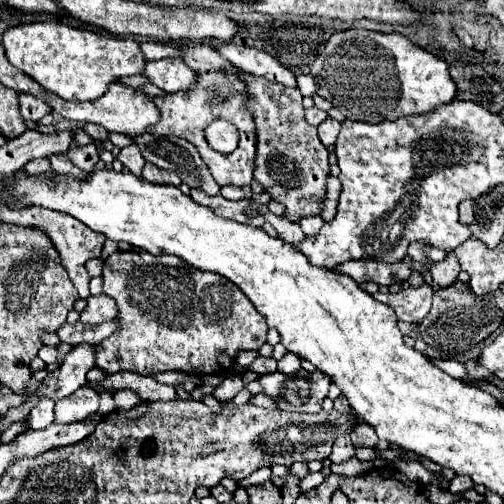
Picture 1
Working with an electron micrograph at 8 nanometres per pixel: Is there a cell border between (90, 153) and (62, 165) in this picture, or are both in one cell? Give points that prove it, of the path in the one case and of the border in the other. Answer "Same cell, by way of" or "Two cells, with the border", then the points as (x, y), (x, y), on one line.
Two cells, with the border (68, 153), (69, 160), (77, 168), (88, 173)

